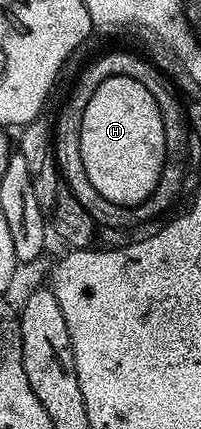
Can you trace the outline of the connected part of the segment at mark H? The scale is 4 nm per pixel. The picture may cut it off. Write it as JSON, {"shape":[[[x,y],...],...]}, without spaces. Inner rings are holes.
{"shape":[[[109,78],[108,82],[100,82],[100,86],[96,86],[96,94],[92,94],[92,98],[88,98],[88,106],[84,106],[80,126],[80,158],[84,158],[88,182],[92,182],[92,186],[96,186],[108,202],[116,202],[122,208],[135,208],[149,200],[168,163],[164,122],[161,121],[160,106],[150,91],[140,82],[134,83],[134,80]]]}

